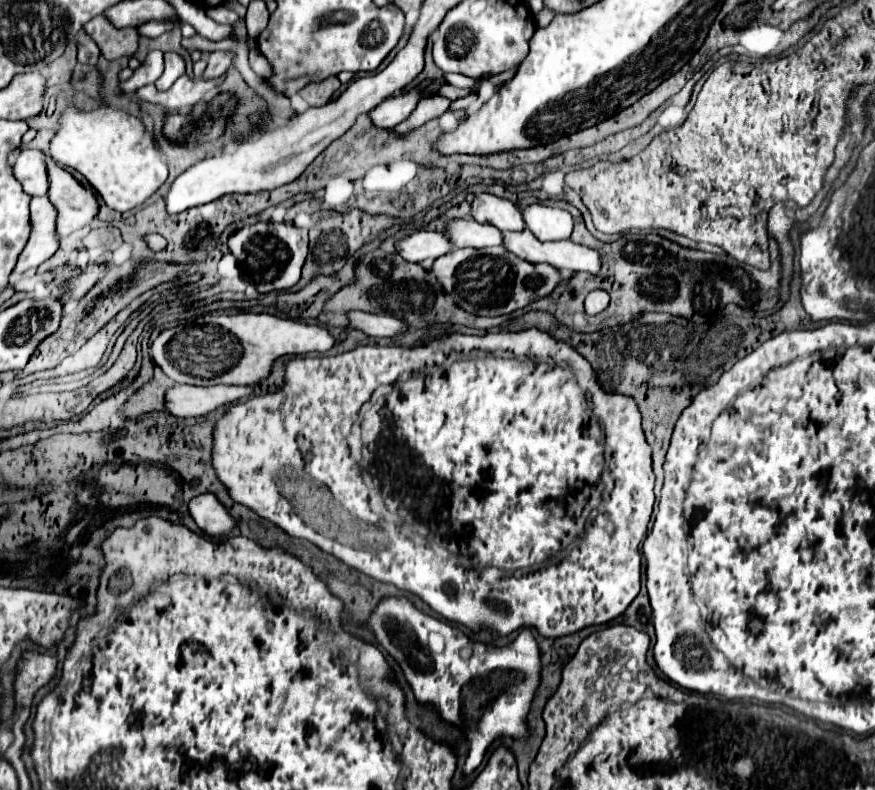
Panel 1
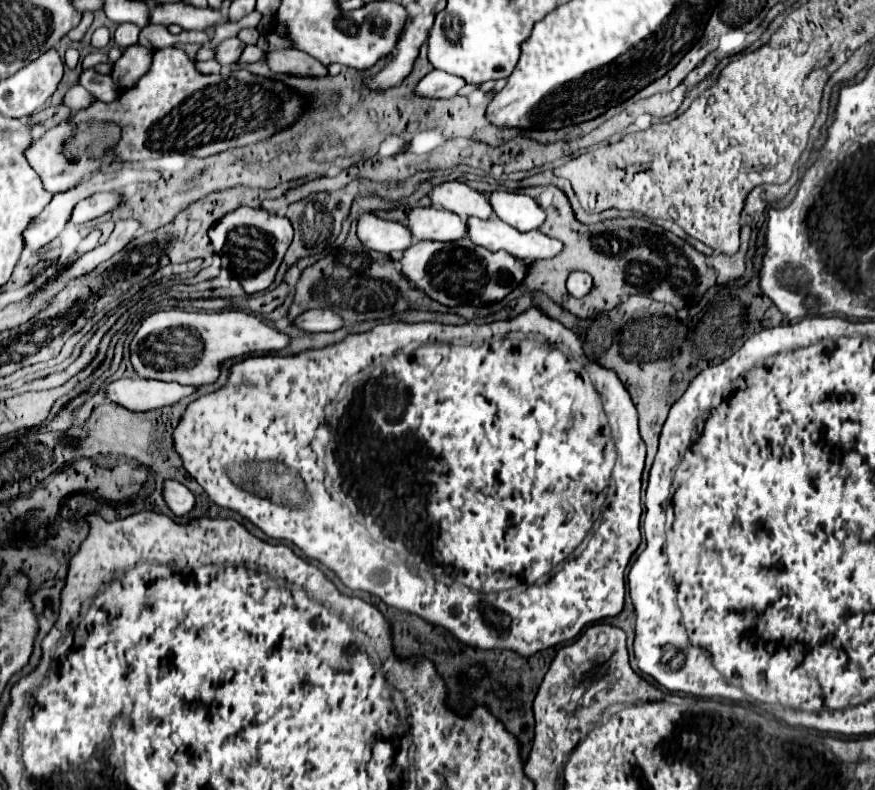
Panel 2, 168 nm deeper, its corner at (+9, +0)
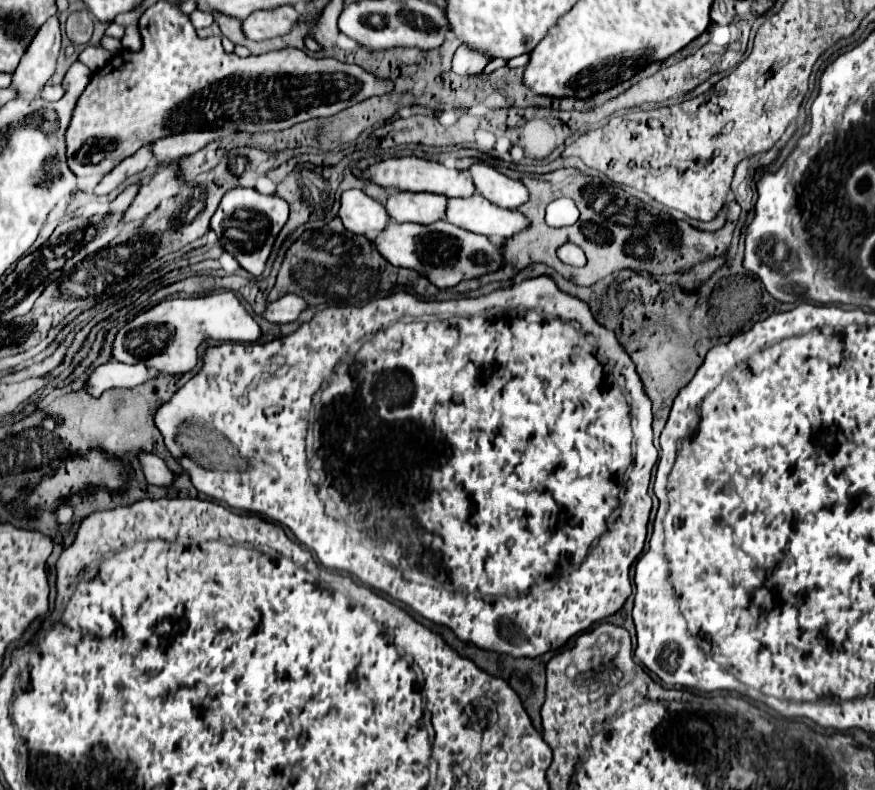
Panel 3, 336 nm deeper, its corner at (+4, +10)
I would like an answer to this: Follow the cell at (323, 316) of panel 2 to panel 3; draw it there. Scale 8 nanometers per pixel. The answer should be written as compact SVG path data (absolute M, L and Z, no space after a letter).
M286 294L274 302L268 302L262 312L262 318L274 324L294 322L304 308L306 308L306 302L302 302L302 298L294 298L294 294Z

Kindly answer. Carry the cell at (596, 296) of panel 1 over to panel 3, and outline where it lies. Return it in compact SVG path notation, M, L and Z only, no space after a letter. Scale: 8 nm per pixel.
M566 242L558 248L558 258L566 264L572 264L572 266L584 266L586 264L586 256L582 254L582 248L578 248L572 242Z

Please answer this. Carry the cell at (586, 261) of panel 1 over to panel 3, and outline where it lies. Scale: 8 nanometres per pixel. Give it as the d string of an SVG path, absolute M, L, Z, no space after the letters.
M472 194L468 198L450 198L444 220L474 234L482 234L494 244L502 244L504 238L510 238L510 234L526 228L526 218L514 210L494 206L480 194Z

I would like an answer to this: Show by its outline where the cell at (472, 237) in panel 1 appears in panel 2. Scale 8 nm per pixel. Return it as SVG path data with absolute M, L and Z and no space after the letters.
M415 208L409 214L409 230L413 238L419 240L437 240L453 242L469 236L469 226L449 210L437 208Z

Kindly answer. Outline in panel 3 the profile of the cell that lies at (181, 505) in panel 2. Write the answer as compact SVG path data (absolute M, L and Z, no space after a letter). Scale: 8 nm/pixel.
M138 452L138 460L142 466L142 472L146 476L146 480L150 484L156 486L168 486L174 480L174 474L168 470L166 462L154 454L146 454L146 452Z

